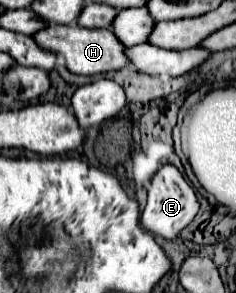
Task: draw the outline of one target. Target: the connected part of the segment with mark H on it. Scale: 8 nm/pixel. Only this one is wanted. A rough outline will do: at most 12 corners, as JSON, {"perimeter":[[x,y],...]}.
{"perimeter":[[51,25],[33,37],[77,75],[129,65],[111,29]]}

